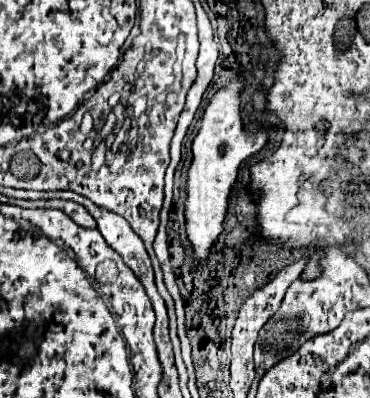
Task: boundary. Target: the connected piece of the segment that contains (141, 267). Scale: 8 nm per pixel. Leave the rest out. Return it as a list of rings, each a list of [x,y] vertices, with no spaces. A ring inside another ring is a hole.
[[[52,192],[52,198],[64,198],[64,200],[82,204],[92,214],[92,218],[98,222],[98,230],[104,236],[104,240],[108,242],[108,246],[114,248],[122,256],[124,264],[130,266],[132,272],[140,278],[140,282],[146,288],[148,298],[152,302],[156,302],[156,298],[162,298],[156,290],[150,256],[142,244],[142,238],[130,228],[130,224],[122,216],[108,212],[108,210],[96,206],[94,202],[90,202],[88,198],[74,194],[74,192]]]

